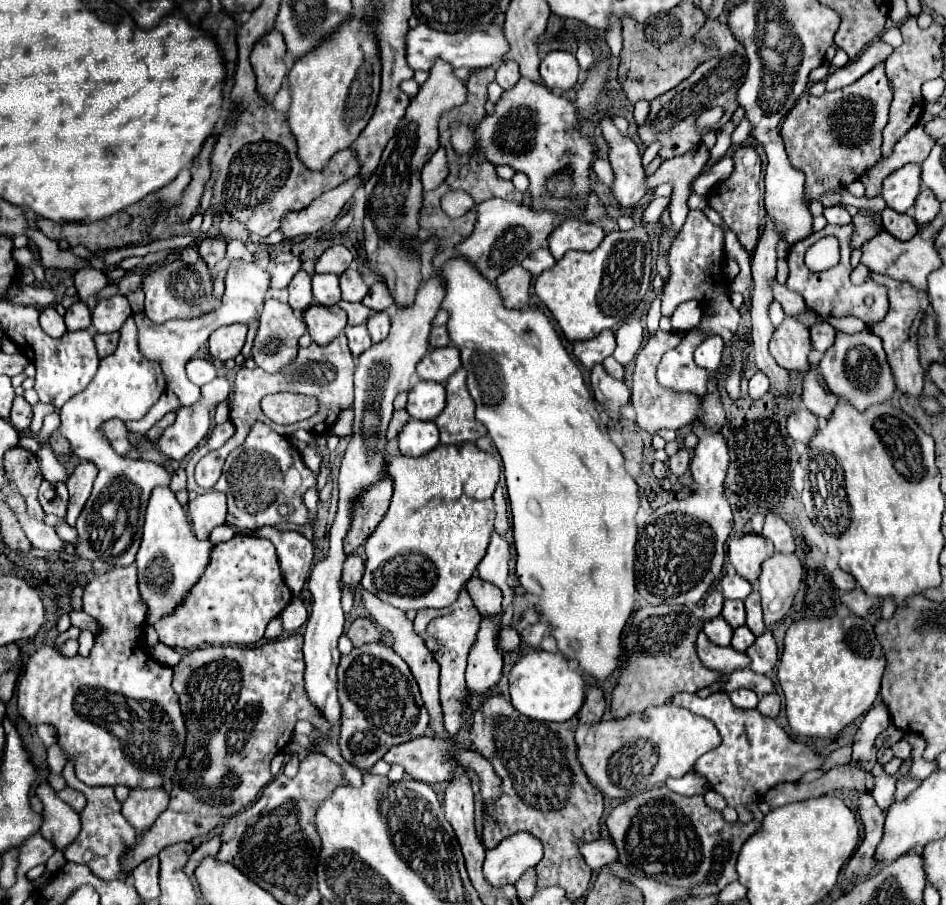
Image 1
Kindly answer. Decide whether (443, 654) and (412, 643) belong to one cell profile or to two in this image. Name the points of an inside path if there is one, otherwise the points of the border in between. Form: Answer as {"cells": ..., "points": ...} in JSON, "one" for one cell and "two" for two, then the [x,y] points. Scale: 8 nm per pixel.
{"cells":"two","points":[[415,629],[417,635],[423,638],[427,649],[429,649],[433,659],[440,667],[440,702],[444,726],[448,734]]}

